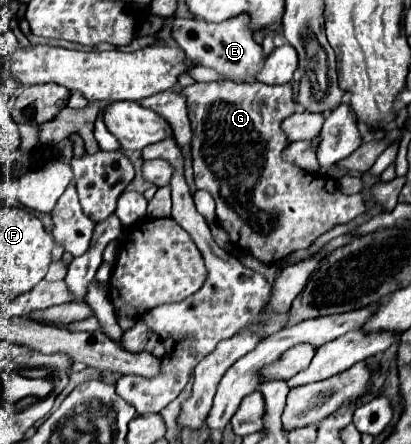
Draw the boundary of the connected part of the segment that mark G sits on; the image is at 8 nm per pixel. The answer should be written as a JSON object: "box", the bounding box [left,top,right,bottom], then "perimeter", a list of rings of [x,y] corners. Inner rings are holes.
{"box":[181,82,367,264],"perimeter":[[[197,82],[181,90],[187,98],[189,120],[193,130],[193,170],[197,188],[207,190],[215,198],[215,216],[221,228],[229,232],[231,242],[253,254],[265,264],[281,262],[291,252],[309,248],[319,236],[339,224],[367,214],[367,206],[361,194],[347,196],[339,190],[337,180],[323,174],[303,172],[297,164],[285,162],[283,150],[289,146],[281,122],[295,114],[295,98],[289,84],[267,86],[261,82],[237,84],[237,82]]]}

